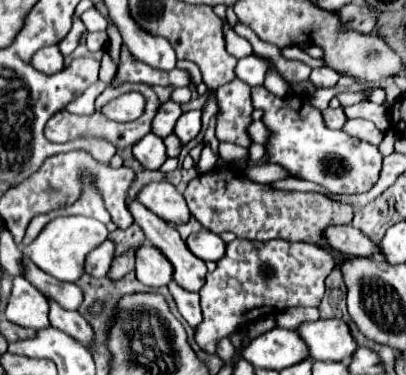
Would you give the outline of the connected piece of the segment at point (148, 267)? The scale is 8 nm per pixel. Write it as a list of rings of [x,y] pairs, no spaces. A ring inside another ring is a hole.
[[[143,244],[137,250],[135,276],[145,286],[159,288],[159,286],[167,286],[173,280],[173,268],[157,248],[153,248],[151,244]]]

